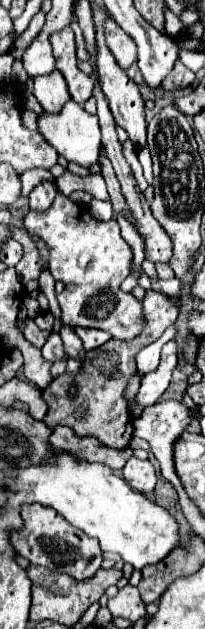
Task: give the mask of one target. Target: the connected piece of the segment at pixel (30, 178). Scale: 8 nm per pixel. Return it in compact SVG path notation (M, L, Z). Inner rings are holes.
M34 168L34 170L26 170L22 174L22 188L24 188L24 196L30 194L32 188L36 188L40 182L52 182L56 185L54 176L50 174L50 170L42 170L42 168Z

